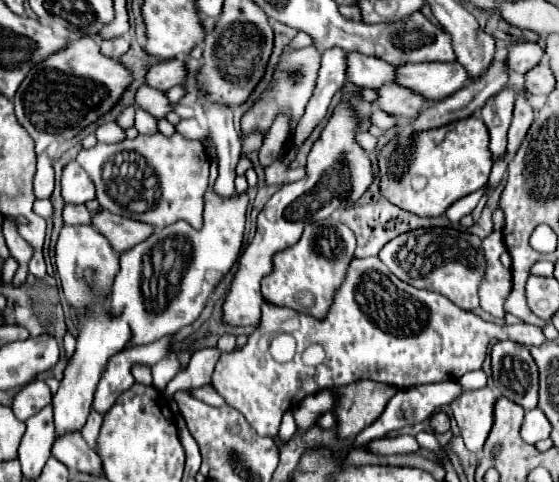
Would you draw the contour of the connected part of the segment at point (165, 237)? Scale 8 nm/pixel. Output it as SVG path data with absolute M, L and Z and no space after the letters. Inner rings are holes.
M211 163L203 212L205 224L201 230L193 230L187 222L175 222L121 254L123 266L113 282L109 306L111 316L119 316L121 312L129 310L131 344L127 346L151 344L197 320L209 294L235 264L245 230L247 194L237 194L229 199L215 196L213 184L217 176L218 166Z

